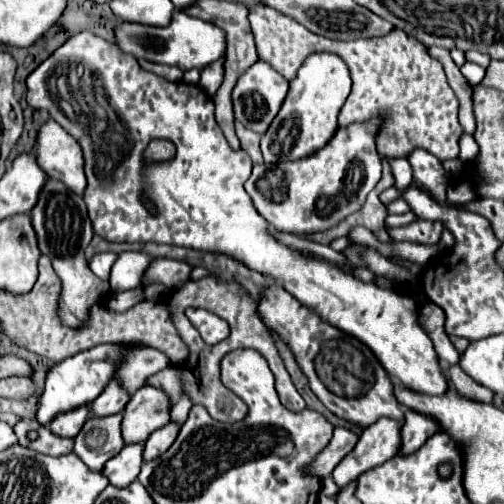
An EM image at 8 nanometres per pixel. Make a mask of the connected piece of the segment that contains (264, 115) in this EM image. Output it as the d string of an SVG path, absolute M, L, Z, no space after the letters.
M256 61L236 83L234 87L234 113L236 119L240 123L244 123L248 129L256 131L256 133L264 133L268 129L268 125L272 123L272 119L276 117L276 113L282 107L282 101L286 99L288 93L288 81L276 73L268 63L264 61Z

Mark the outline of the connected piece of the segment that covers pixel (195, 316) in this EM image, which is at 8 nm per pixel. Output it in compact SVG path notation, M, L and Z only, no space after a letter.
M188 307L186 309L186 317L190 319L190 323L196 327L196 331L200 333L200 337L204 339L204 343L208 345L216 345L218 341L226 339L230 333L230 327L224 319L216 317L214 313L206 311L206 309L196 309L196 307Z

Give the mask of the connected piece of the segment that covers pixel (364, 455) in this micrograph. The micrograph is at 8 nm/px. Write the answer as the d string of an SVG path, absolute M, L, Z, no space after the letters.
M386 417L366 427L356 443L356 449L352 449L338 463L338 469L334 469L332 473L334 483L346 487L350 481L356 481L358 475L362 475L366 469L372 469L392 459L398 453L400 445L398 437L400 437L400 425Z

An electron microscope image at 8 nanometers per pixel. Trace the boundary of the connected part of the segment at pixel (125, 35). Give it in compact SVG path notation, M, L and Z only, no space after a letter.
M176 11L172 15L170 25L166 27L150 27L150 25L138 25L128 21L118 21L114 27L114 39L118 49L124 49L124 53L134 55L136 59L146 59L152 63L164 63L164 65L176 65L182 71L184 69L204 69L212 61L220 59L226 51L226 39L224 33L210 23L204 23L202 19L190 17L182 11Z

